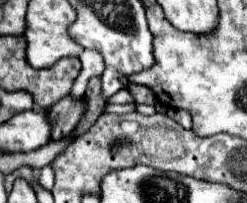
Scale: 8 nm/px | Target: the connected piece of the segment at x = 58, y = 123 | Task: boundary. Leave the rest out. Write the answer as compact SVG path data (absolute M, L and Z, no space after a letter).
M65 96L63 100L59 100L49 110L49 120L51 120L51 126L53 126L51 140L61 140L65 134L73 132L73 128L79 124L85 110L87 110L87 104L85 104L83 98Z

